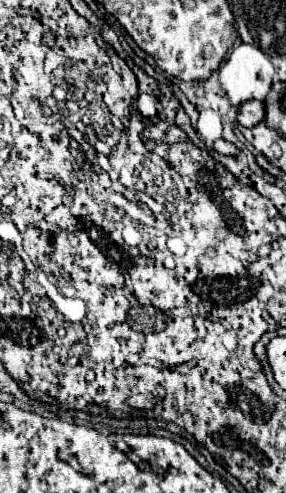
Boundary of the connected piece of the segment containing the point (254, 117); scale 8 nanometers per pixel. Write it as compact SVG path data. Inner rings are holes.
M245 101L245 103L241 103L237 121L243 127L255 127L257 123L261 123L263 121L263 101Z

